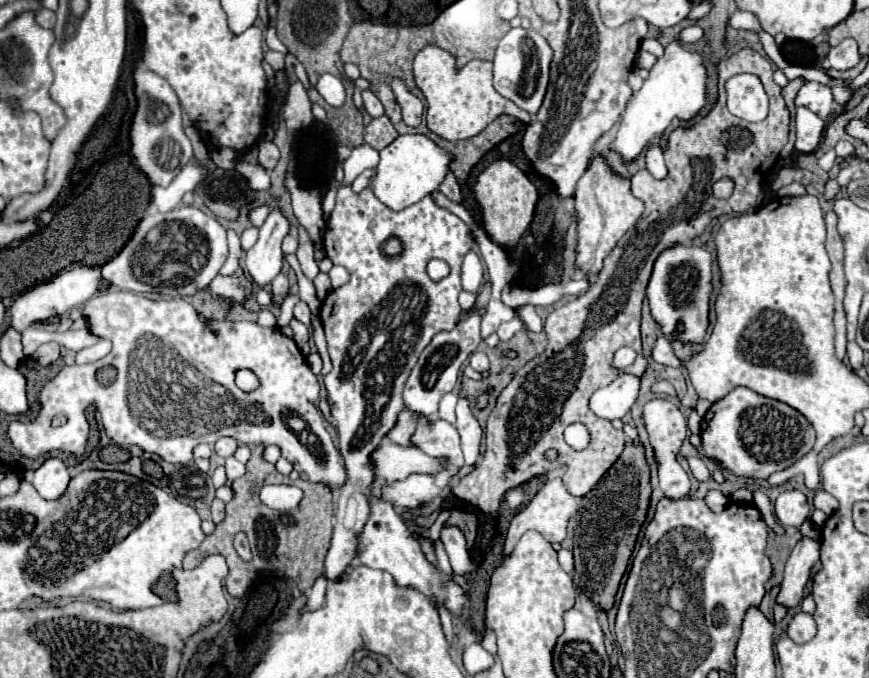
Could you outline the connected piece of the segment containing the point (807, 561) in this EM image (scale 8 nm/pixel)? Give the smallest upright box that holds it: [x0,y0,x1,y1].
[777,538,819,610]

